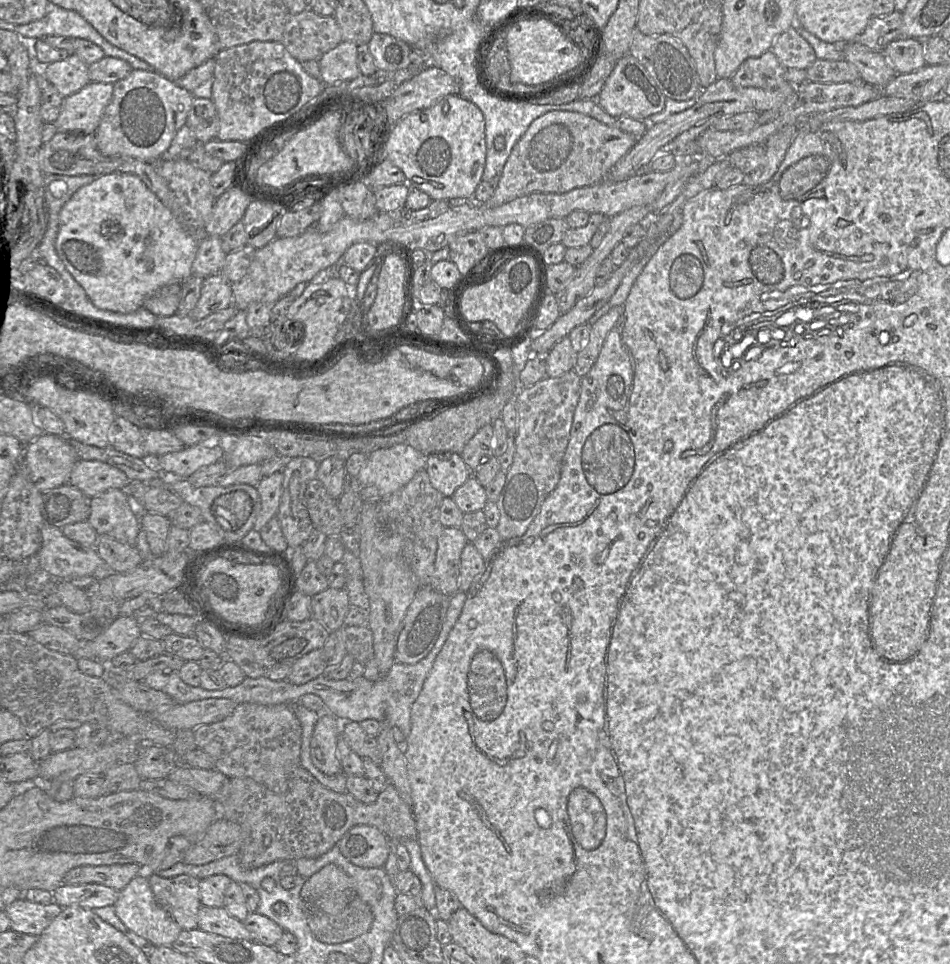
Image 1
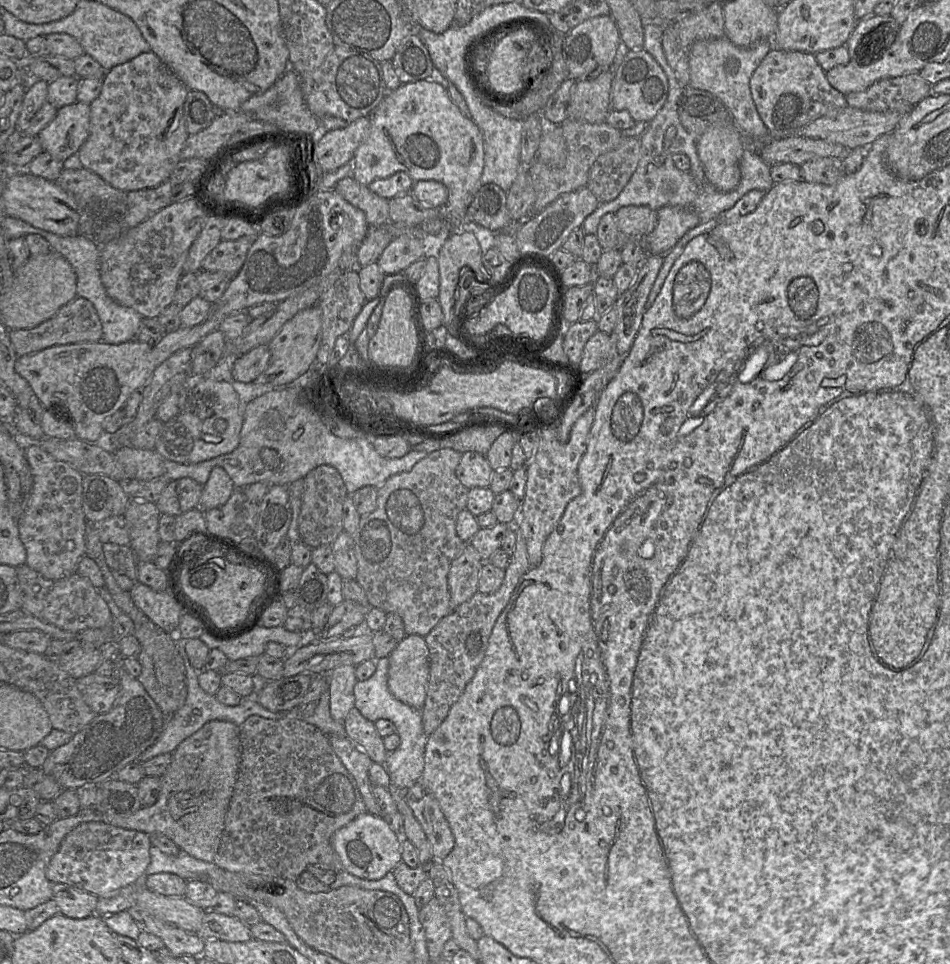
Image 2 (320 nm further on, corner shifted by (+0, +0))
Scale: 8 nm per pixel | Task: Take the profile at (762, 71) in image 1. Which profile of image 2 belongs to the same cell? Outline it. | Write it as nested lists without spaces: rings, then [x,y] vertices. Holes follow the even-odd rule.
[[[776,46],[753,72],[749,88],[757,112],[772,140],[796,136],[797,129],[848,106],[845,96],[829,84],[826,72],[816,61],[815,55],[785,51]]]

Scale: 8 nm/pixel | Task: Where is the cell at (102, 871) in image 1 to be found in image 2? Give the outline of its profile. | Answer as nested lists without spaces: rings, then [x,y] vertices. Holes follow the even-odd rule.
[[[104,822],[81,823],[62,840],[46,867],[52,883],[62,883],[97,897],[135,884],[150,864],[150,835]]]

